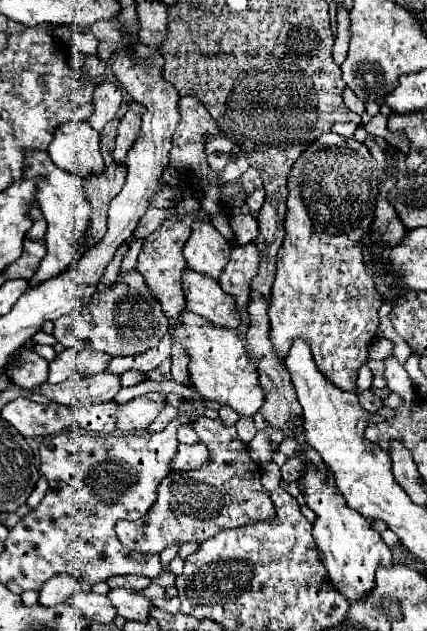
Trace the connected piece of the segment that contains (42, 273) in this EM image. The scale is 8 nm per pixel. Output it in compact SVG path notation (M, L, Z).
M25 150L25 166L23 166L23 176L25 180L37 180L37 190L35 198L37 204L47 220L47 232L45 232L45 244L47 244L47 256L41 260L35 276L29 280L31 286L45 282L61 270L69 268L75 260L75 236L85 232L89 226L89 214L91 206L85 198L85 188L81 184L81 178L75 176L73 172L65 172L57 168L45 150Z

